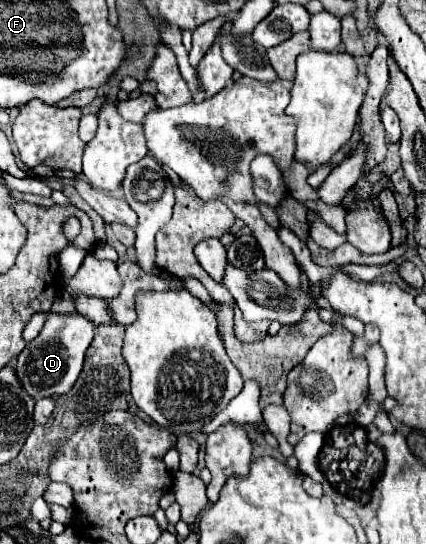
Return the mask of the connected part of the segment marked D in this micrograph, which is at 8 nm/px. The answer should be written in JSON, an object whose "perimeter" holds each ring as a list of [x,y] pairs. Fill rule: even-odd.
{"perimeter":[[[48,313],[48,319],[40,335],[26,345],[26,353],[24,355],[20,353],[16,361],[16,371],[24,389],[34,399],[58,397],[68,393],[82,371],[84,353],[90,347],[94,335],[96,335],[96,327],[80,313],[70,313],[70,315]]]}

